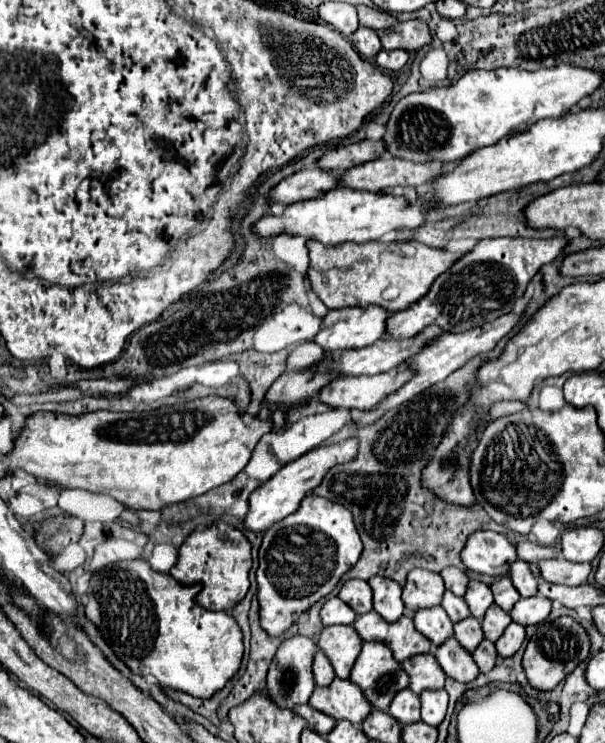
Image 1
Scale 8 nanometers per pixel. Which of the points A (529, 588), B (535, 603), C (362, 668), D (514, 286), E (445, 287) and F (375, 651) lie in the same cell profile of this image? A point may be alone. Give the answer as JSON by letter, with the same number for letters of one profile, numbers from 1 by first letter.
{"A":1,"B":2,"C":3,"D":4,"E":4,"F":3}

